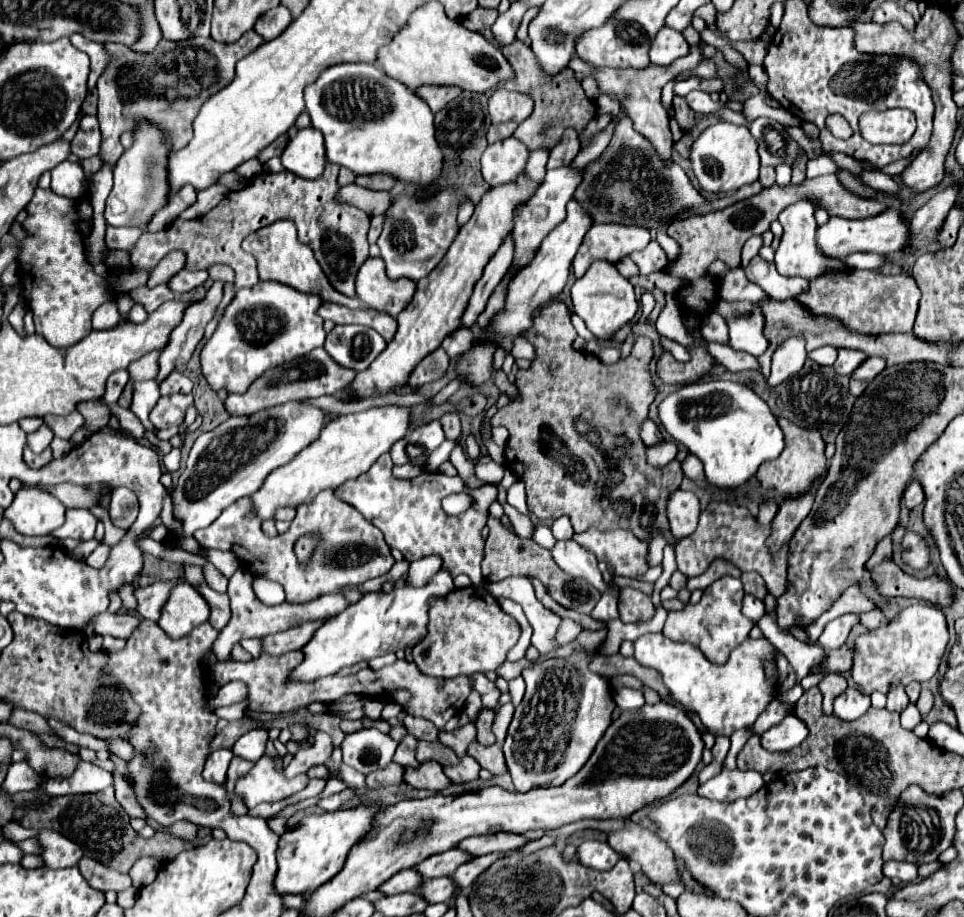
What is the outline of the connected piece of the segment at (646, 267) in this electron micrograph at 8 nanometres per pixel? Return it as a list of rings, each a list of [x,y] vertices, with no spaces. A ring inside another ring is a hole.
[[[656,241],[646,245],[642,251],[630,253],[630,259],[640,269],[640,275],[650,275],[654,271],[662,271],[664,265],[666,265],[666,255],[664,255],[662,247]]]

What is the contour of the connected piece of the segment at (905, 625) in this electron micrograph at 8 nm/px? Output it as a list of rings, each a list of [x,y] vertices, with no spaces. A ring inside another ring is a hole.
[[[914,603],[898,613],[890,623],[866,631],[854,641],[854,663],[850,675],[864,695],[874,691],[888,693],[894,685],[908,685],[912,681],[930,681],[940,665],[948,645],[948,629],[942,611],[928,603]]]

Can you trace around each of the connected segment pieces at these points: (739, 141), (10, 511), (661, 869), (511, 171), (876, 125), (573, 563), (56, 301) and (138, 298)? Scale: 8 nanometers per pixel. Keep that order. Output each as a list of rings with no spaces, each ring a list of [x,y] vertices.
[[[722,121],[708,127],[694,143],[692,143],[692,169],[698,177],[704,191],[710,193],[732,193],[740,187],[754,183],[758,179],[760,157],[758,157],[758,143],[750,135],[748,127],[738,127],[734,123]]]
[[[20,489],[4,515],[22,535],[50,535],[64,523],[66,507],[46,491]]]
[[[630,819],[626,821],[626,827],[620,831],[608,831],[608,843],[614,851],[618,853],[626,853],[630,857],[630,861],[634,861],[636,865],[640,865],[640,869],[650,877],[650,881],[654,883],[678,883],[678,873],[674,871],[674,853],[672,849],[660,841],[652,831],[640,827],[638,823],[632,823]]]
[[[508,137],[492,143],[482,155],[482,177],[490,187],[512,183],[526,167],[528,149],[518,139]]]
[[[906,109],[872,111],[861,115],[859,127],[862,137],[870,143],[902,144],[912,137],[916,119],[914,113]]]
[[[574,539],[558,541],[550,549],[550,553],[552,553],[552,559],[558,563],[558,567],[568,575],[584,577],[590,585],[594,585],[602,593],[608,589],[608,583],[602,579],[598,571],[598,561],[594,559],[594,553],[582,547],[580,543],[576,543]]]
[[[36,189],[26,211],[28,217],[21,225],[28,233],[27,238],[7,241],[6,245],[16,245],[18,249],[20,283],[26,303],[34,313],[36,333],[54,347],[70,347],[92,331],[92,313],[102,301],[110,299],[106,299],[106,291],[102,291],[102,277],[96,275],[92,265],[84,259],[84,239],[78,229],[80,215],[72,199],[54,195],[50,189]]]
[[[158,285],[154,289],[138,287],[138,289],[130,291],[130,297],[134,303],[140,303],[146,309],[146,313],[152,313],[160,303],[174,299],[174,293],[166,285]]]

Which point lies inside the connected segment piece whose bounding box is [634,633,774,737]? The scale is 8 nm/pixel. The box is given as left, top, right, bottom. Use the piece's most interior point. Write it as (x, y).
(728, 697)

